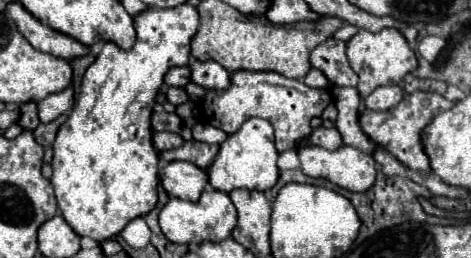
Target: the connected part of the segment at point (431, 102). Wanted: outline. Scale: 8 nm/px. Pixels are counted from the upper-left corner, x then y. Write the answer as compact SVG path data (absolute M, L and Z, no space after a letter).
M416 91L406 95L396 107L388 109L388 111L380 111L380 113L372 113L366 111L360 117L360 125L364 129L364 133L378 143L380 147L384 147L386 151L390 151L400 163L404 163L408 169L422 173L424 177L432 177L432 169L430 169L430 159L424 153L424 145L422 145L422 131L424 127L442 111L448 111L454 107L454 101L448 101L446 97L438 95L438 93L426 93L426 91Z

